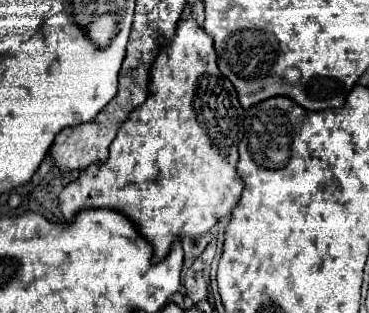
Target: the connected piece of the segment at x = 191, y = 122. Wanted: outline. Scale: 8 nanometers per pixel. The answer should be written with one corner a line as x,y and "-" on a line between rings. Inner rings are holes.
187,17
187,19
181,19
177,23
177,31
175,31
175,37
173,39
157,39
157,45
159,45
159,55
149,71
149,95
145,99
143,105
139,105
137,109
133,109
127,117
127,121
119,127
117,131
117,137
113,139
111,147
109,147
109,161
101,167
93,167
93,169
85,169
81,171
81,175
69,183
61,195
59,195
59,205
61,205
61,211
63,211
63,217
67,221
73,219
73,215
81,209
99,209
99,207
109,207
109,209
117,209
121,213
125,213
127,217
131,217
131,221
137,225
137,229
143,233
143,237
153,245
153,255
155,255
155,261
161,261
171,243
175,239
183,239
187,233
189,237
197,237
205,231
209,231
221,215
227,215
231,213
233,205
237,205
239,197
241,197
241,191
243,191
243,181
239,179
237,175
237,161
239,161
239,153
237,153
237,145
239,141
243,139
243,115
245,115
245,109
239,105
237,101
237,93
235,93
235,87
231,85
229,79
225,79
217,67
217,55
215,55
215,49
213,49
213,39
199,27
199,23
193,19
193,17

